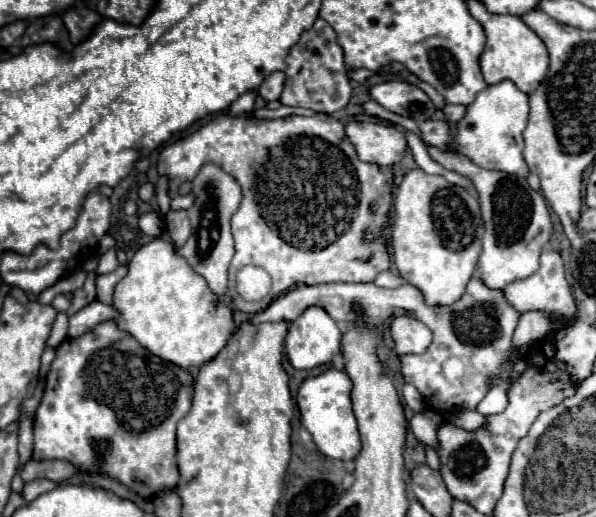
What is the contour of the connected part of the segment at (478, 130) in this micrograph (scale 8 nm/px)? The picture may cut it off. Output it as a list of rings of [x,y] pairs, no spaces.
[[[501,81],[483,89],[471,105],[467,105],[465,117],[457,123],[451,151],[467,155],[475,165],[483,169],[497,169],[509,175],[527,177],[529,169],[523,159],[523,131],[529,119],[529,97],[511,81]]]

